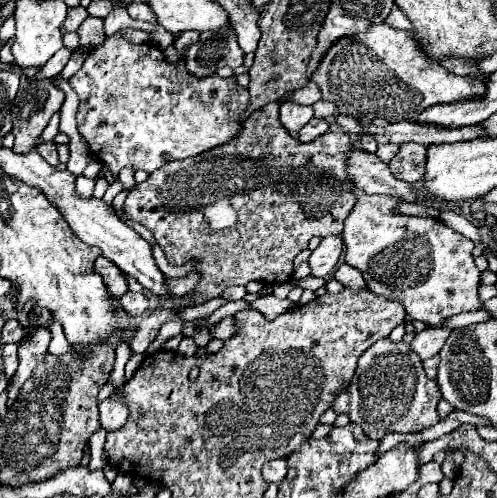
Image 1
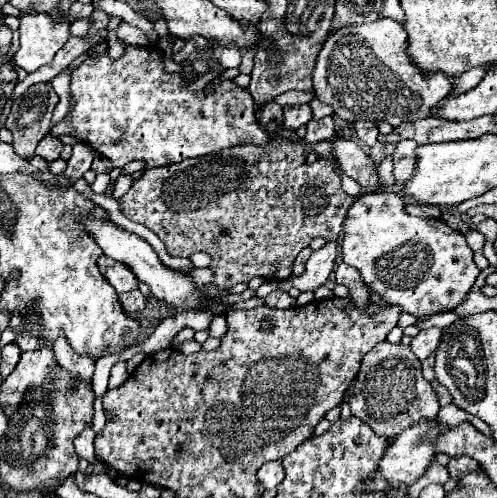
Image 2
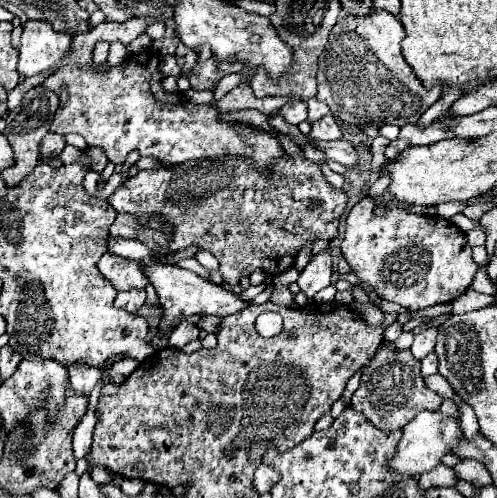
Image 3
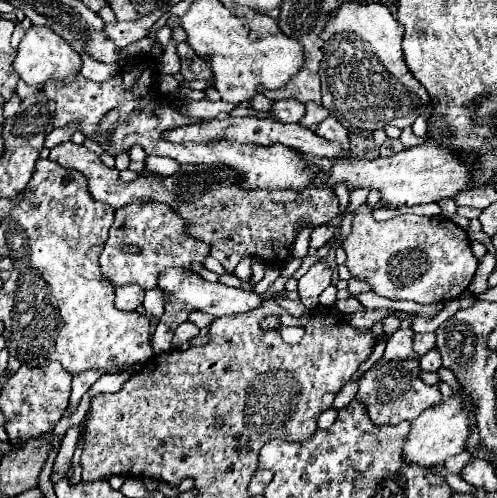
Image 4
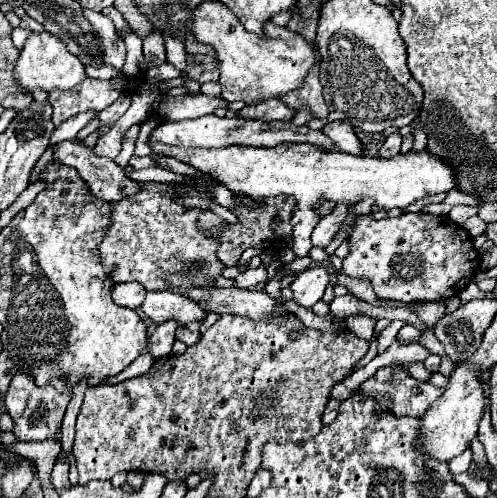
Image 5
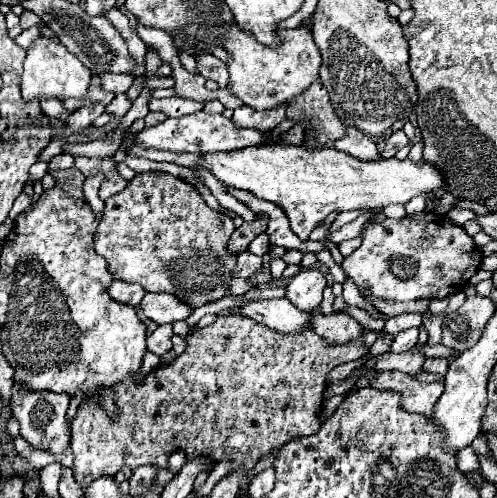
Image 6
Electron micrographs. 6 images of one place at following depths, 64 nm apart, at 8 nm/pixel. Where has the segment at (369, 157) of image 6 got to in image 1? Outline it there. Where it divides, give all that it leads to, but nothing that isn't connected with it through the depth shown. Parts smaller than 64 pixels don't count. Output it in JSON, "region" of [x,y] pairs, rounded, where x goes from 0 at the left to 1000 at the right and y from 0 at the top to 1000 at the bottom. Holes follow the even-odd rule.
{"region":[[[628,237],[608,261],[604,261],[604,281],[608,285],[628,285],[644,273],[652,273],[660,265],[660,245],[644,241],[644,237]]]}

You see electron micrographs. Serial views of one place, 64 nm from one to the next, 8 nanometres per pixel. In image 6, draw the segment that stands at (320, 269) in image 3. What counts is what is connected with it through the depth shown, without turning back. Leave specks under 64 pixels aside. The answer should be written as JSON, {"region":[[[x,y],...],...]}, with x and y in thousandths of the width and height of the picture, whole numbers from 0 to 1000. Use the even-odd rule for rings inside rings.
{"region":[[[624,538],[596,550],[575,574],[575,598],[596,610],[596,618],[612,618],[628,627],[648,606],[648,582],[656,574],[656,558],[644,542]]]}

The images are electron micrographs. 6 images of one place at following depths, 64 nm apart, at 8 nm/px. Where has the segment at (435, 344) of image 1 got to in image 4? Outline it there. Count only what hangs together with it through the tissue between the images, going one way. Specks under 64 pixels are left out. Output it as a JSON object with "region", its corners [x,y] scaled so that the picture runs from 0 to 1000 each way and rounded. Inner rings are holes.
{"region":[[[833,671],[833,703],[849,715],[853,707],[861,707],[873,695],[873,683],[877,683],[873,671],[845,671],[845,679],[841,679],[841,671]]]}

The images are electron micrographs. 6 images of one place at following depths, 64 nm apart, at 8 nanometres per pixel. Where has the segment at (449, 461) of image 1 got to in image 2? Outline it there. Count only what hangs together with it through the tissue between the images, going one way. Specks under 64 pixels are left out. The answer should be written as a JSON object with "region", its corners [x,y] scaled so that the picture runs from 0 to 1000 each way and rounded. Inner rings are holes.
{"region":[[[918,916],[918,920],[905,924],[905,932],[897,940],[901,940],[901,948],[905,948],[909,960],[930,964],[938,952],[962,948],[966,944],[966,932],[954,928],[950,920],[942,920],[942,916]]]}

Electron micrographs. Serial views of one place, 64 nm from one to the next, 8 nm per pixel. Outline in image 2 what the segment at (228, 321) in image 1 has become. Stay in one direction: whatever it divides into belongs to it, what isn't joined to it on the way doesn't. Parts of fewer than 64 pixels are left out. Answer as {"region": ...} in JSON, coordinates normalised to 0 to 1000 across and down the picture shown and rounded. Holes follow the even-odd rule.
{"region":[[[443,631],[443,635],[431,635],[423,655],[419,655],[419,671],[431,675],[431,679],[443,679],[447,671],[455,667],[455,635]]]}

